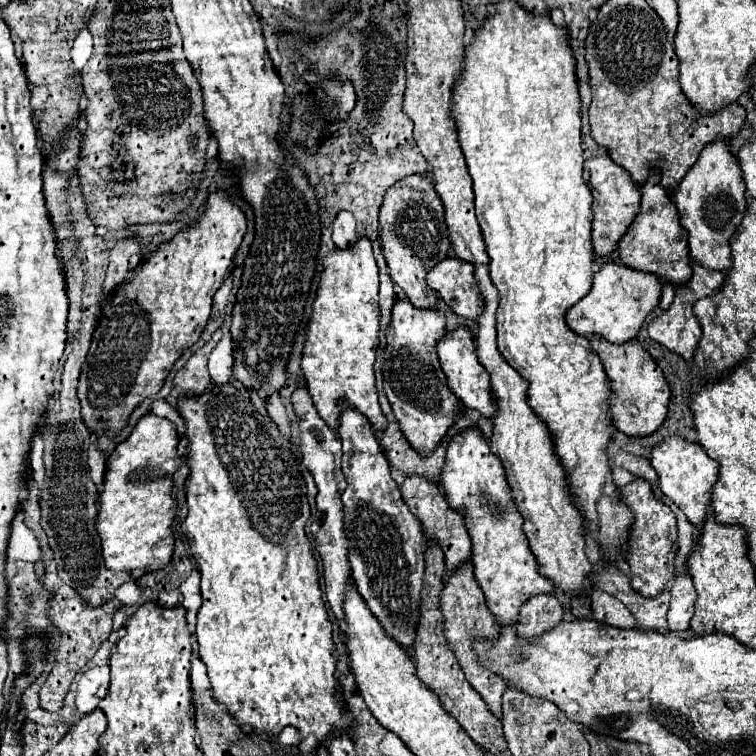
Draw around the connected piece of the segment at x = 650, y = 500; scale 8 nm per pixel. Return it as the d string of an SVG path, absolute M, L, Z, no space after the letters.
M636 478L632 484L620 488L622 500L628 504L628 508L634 512L634 524L630 530L628 540L628 566L630 566L630 582L632 588L642 594L644 598L654 598L660 594L660 590L668 590L670 582L674 578L674 560L676 560L676 516L674 512L662 504L654 494L646 480Z

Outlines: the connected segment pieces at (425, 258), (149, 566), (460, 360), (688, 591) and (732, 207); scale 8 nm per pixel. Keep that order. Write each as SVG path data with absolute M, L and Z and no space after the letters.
M408 176L396 182L384 196L380 208L380 226L382 226L382 252L390 268L392 280L406 292L408 300L416 308L436 308L438 296L426 284L426 274L434 264L446 258L450 240L444 222L442 200L438 198L432 182L420 176Z
M146 414L140 418L138 426L132 430L130 438L122 444L116 446L116 450L110 454L108 458L108 468L106 468L106 476L104 476L104 484L102 484L102 492L98 494L98 500L100 500L100 512L98 512L98 534L102 538L102 554L104 554L104 562L106 562L106 568L108 570L124 570L124 572L132 572L136 568L144 570L144 572L156 572L160 570L162 566L166 566L170 560L172 560L172 554L174 554L174 534L172 534L172 522L174 522L174 516L176 516L176 500L172 498L172 474L184 464L184 458L178 456L178 442L180 442L180 436L176 432L176 426L174 422L170 422L168 418L160 418L156 414Z
M464 326L456 328L454 332L448 332L438 342L438 356L440 356L440 368L446 374L448 386L462 400L462 404L470 410L478 410L480 416L484 416L484 418L494 418L498 406L494 406L494 392L490 386L490 374L478 362L476 344L474 344L472 334Z
M688 572L678 574L674 578L674 586L670 588L670 594L672 594L670 610L668 610L670 630L688 630L696 604L696 590L692 584L692 576Z
M714 142L706 146L698 162L688 170L676 188L672 202L678 208L680 224L688 230L690 256L700 266L710 270L730 270L730 236L740 226L746 212L746 188L736 158L728 150L728 142Z

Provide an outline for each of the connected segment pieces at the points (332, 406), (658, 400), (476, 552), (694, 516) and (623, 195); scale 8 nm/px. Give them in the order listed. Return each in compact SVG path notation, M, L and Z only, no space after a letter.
M360 238L346 250L332 250L324 258L324 274L316 292L316 300L312 306L312 320L308 326L308 338L304 346L302 358L302 372L306 378L308 392L312 402L320 414L320 418L338 432L340 412L346 410L344 406L356 408L360 414L368 418L374 432L384 432L388 420L384 418L378 394L376 394L376 378L374 378L374 360L378 348L378 330L380 330L380 310L378 310L378 266L372 256L372 244L366 238Z
M592 336L590 346L600 356L600 362L610 380L612 396L608 404L614 426L626 436L650 436L656 432L666 418L670 402L670 386L658 364L650 358L638 340L630 340L626 344L610 344L604 338Z
M468 428L450 440L442 486L450 508L464 516L466 530L472 538L474 578L486 596L488 610L496 616L500 626L514 624L520 606L528 598L552 592L554 586L538 574L538 562L530 552L528 538L522 530L522 516L516 510L512 490L504 476L504 466L500 458L492 454L478 428Z
M670 436L664 440L660 446L652 450L652 466L660 478L660 490L662 494L672 500L690 520L690 524L696 528L696 538L700 536L708 506L710 506L710 496L712 496L712 486L718 480L718 462L712 460L700 444L690 444L680 436Z
M608 154L604 156L592 156L584 162L586 172L586 184L592 190L594 196L594 226L592 226L592 242L598 256L608 256L618 248L618 242L622 240L622 234L630 228L630 222L634 222L638 210L640 210L640 188L634 186L630 174L612 162Z

